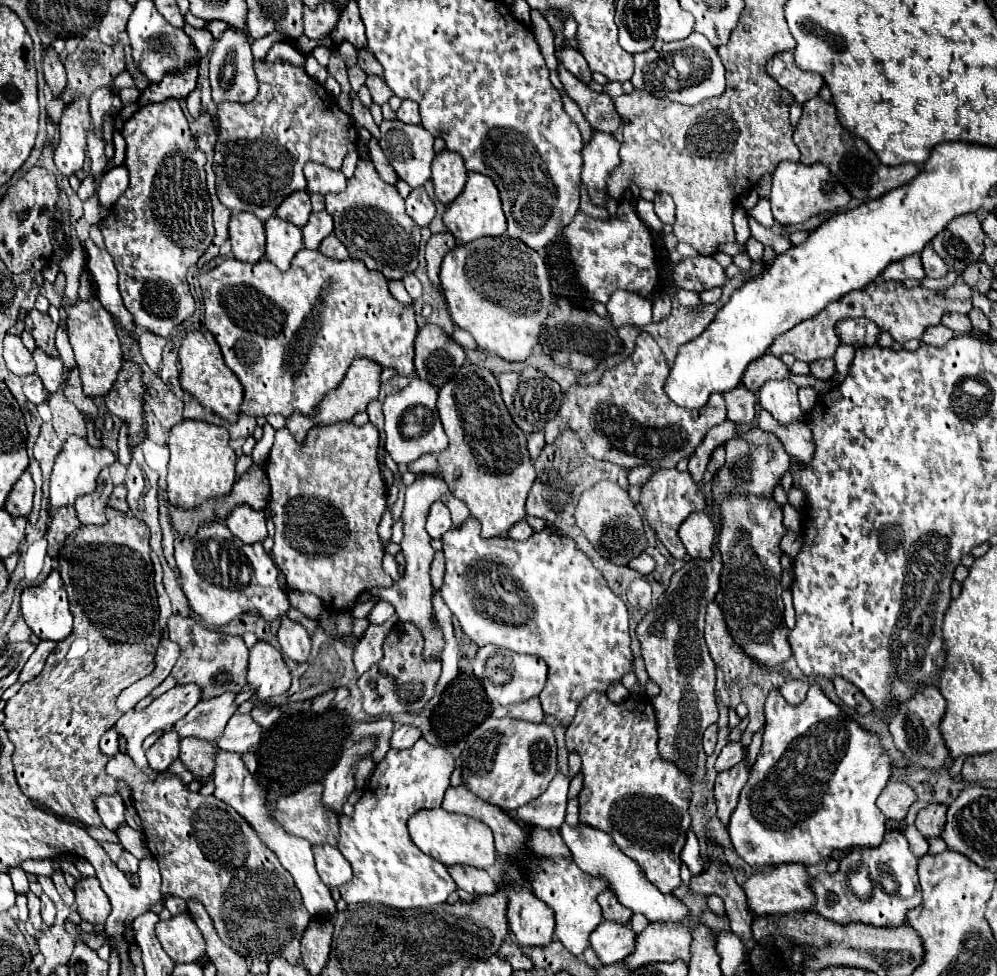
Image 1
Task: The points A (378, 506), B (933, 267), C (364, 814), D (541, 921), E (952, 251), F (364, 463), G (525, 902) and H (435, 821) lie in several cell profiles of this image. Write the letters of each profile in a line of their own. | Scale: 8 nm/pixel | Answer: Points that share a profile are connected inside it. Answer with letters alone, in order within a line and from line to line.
A F
B
C
D G
E
H

